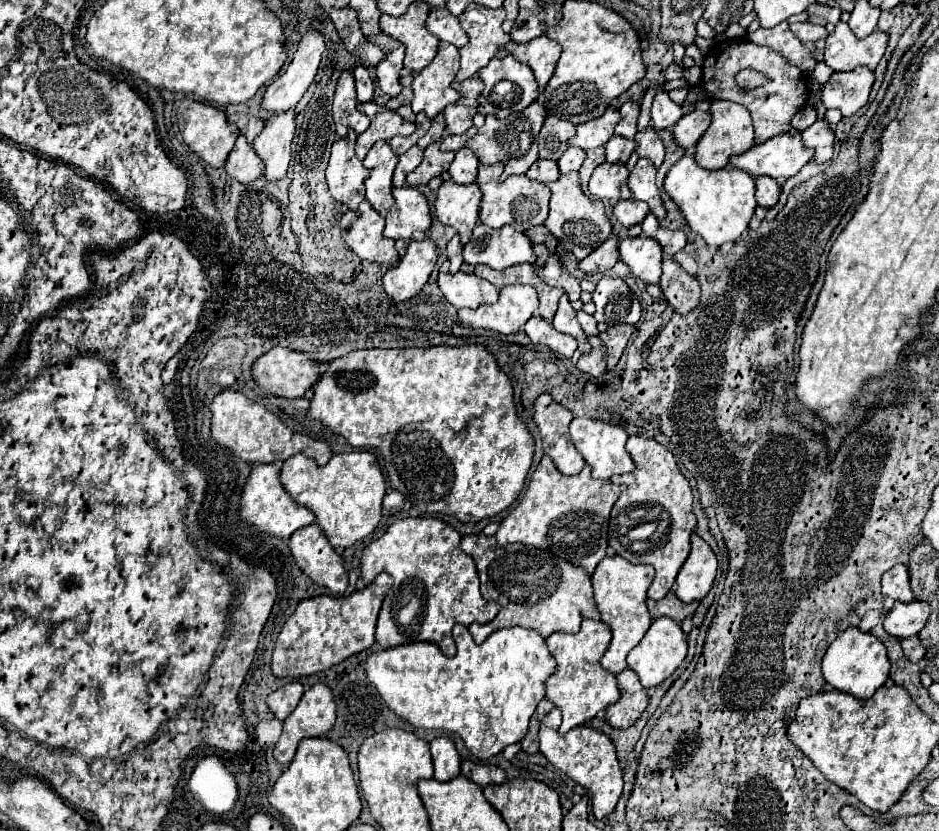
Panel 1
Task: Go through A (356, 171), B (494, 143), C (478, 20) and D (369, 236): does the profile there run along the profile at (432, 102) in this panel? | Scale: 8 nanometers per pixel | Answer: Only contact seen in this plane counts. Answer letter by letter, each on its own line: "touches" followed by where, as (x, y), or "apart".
A: apart
B: apart
C: touches (459, 63)
D: apart

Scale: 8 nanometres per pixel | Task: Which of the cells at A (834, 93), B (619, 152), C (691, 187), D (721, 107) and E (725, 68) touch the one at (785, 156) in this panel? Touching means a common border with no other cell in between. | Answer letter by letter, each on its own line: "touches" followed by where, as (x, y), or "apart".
A: apart
B: apart
C: touches (741, 170)
D: touches (739, 153)
E: touches (773, 136)

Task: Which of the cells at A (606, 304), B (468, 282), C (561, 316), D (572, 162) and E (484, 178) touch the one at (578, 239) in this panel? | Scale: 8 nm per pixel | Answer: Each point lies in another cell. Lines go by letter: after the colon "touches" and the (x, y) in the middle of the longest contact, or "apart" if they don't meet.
A: apart
B: apart
C: apart
D: touches (568, 172)
E: touches (549, 203)

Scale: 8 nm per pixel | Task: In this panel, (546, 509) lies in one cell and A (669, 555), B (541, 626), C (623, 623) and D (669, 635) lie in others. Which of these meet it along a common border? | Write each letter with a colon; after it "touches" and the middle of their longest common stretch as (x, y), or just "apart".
A: touches (610, 512)
B: touches (545, 551)
C: touches (596, 566)
D: apart

